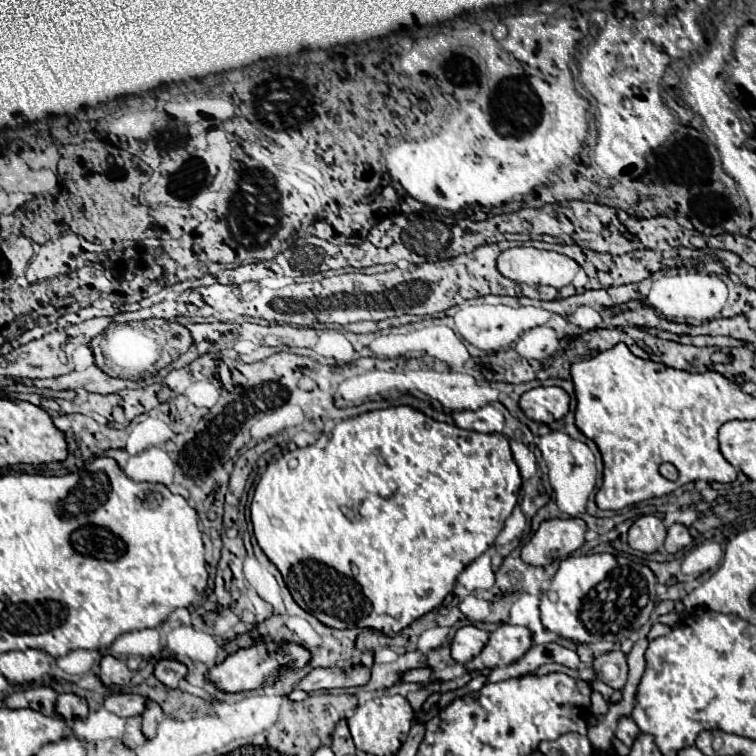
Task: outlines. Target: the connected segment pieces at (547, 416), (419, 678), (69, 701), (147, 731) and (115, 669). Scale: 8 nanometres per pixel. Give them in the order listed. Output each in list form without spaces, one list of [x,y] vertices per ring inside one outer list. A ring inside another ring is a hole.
[[[535,387],[521,395],[519,405],[529,419],[551,425],[569,411],[569,395],[561,387]]]
[[[429,667],[425,669],[409,669],[409,673],[401,675],[401,683],[415,683],[415,685],[427,685],[431,681],[433,671]]]
[[[63,693],[57,697],[57,713],[67,721],[87,719],[89,707],[87,707],[87,701],[83,697],[77,697],[73,693]]]
[[[147,701],[147,709],[143,713],[143,735],[145,739],[153,739],[157,735],[157,725],[161,721],[161,707],[155,701]]]
[[[105,655],[101,659],[101,665],[99,665],[99,679],[105,683],[105,685],[127,685],[131,681],[131,671],[127,669],[127,665],[111,655]]]

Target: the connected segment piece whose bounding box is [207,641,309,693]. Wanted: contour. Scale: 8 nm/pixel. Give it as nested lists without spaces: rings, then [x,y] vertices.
[[[257,641],[253,647],[249,649],[239,649],[237,653],[229,655],[221,665],[215,665],[209,673],[207,673],[207,679],[211,683],[215,683],[221,691],[227,691],[227,693],[237,693],[237,691],[247,691],[247,689],[257,689],[257,687],[263,687],[267,683],[273,683],[277,671],[281,669],[281,665],[293,661],[295,667],[303,667],[307,665],[309,661],[309,651],[301,645],[285,645],[281,647],[279,651],[275,653],[269,653],[267,647],[263,645],[263,641]]]

